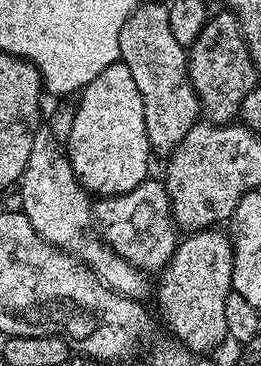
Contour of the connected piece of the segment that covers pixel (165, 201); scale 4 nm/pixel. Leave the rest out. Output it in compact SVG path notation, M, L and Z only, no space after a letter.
M154 177L144 179L137 189L124 195L96 198L93 203L93 223L107 246L144 273L162 272L181 238L171 212L167 188Z

